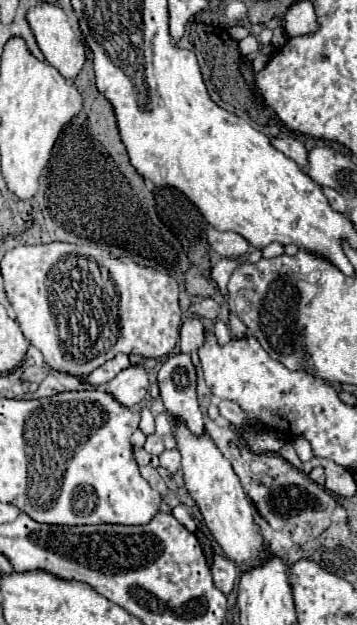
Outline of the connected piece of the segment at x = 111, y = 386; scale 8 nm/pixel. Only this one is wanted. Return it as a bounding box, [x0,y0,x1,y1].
[105,365,149,407]

